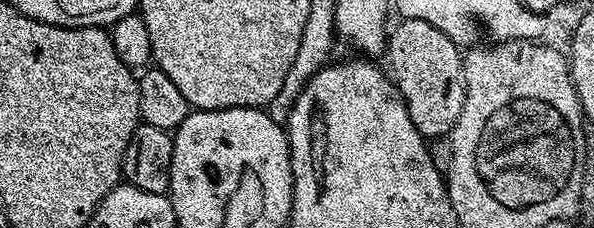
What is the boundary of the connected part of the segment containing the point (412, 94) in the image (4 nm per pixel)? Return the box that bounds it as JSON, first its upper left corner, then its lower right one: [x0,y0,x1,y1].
[387,20,463,138]

